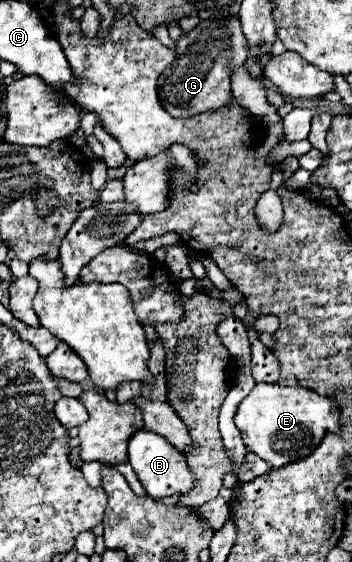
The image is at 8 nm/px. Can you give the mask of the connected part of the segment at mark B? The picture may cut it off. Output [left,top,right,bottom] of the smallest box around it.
[128,429,192,499]

